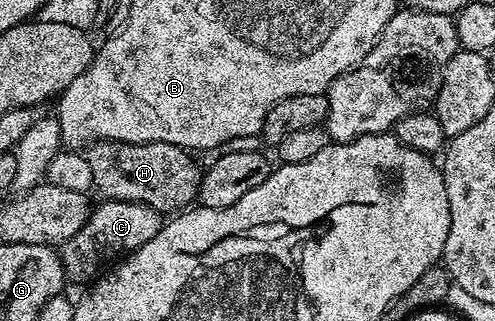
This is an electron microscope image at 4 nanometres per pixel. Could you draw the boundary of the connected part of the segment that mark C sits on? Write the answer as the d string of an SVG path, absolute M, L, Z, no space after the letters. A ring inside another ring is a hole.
M125 200L100 202L97 208L95 205L89 211L86 226L82 226L82 230L78 230L74 238L59 245L58 255L64 267L65 277L76 284L87 285L95 281L105 266L111 265L117 258L129 252L136 252L142 246L146 246L146 242L150 242L150 238L154 238L154 234L158 234L161 227L161 213L154 211L150 206Z

